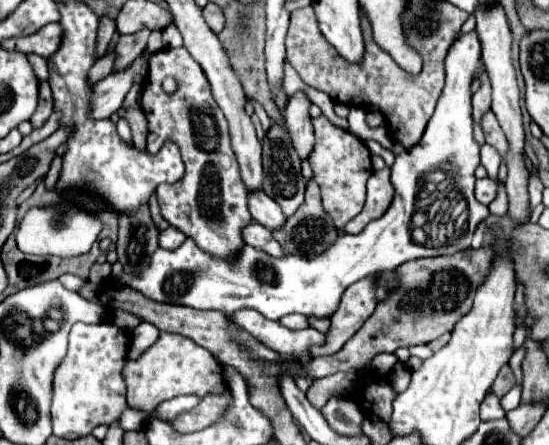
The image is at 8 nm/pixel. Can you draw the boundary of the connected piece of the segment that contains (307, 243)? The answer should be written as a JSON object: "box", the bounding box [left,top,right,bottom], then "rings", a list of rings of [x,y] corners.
{"box":[273,180,337,254],"rings":[[[313,180],[307,184],[303,206],[287,218],[283,230],[275,230],[273,234],[287,254],[319,254],[319,250],[327,248],[327,242],[337,238],[337,228],[327,218],[319,202],[319,186]]]}

